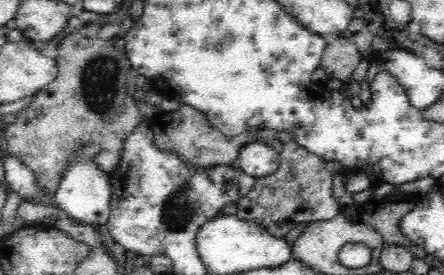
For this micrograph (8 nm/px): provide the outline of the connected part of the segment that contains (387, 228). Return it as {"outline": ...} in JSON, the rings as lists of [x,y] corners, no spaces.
{"outline":[[[392,191],[384,197],[374,197],[365,205],[359,218],[362,223],[370,225],[382,237],[384,244],[410,246],[410,251],[416,258],[423,259],[427,256],[422,247],[415,245],[401,233],[399,227],[402,215],[410,211],[411,203],[408,202],[409,194]]]}

